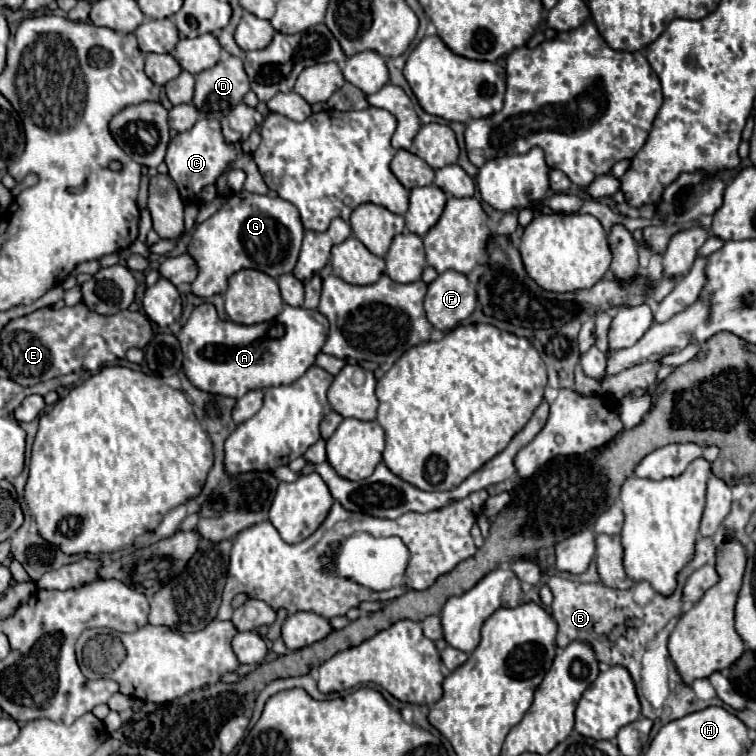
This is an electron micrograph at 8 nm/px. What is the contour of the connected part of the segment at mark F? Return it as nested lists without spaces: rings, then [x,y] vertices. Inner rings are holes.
[[[448,270],[444,274],[438,274],[438,278],[428,284],[428,292],[424,298],[424,310],[434,328],[442,332],[452,330],[454,326],[458,326],[458,322],[466,320],[474,312],[474,308],[476,308],[476,286],[464,274]]]

